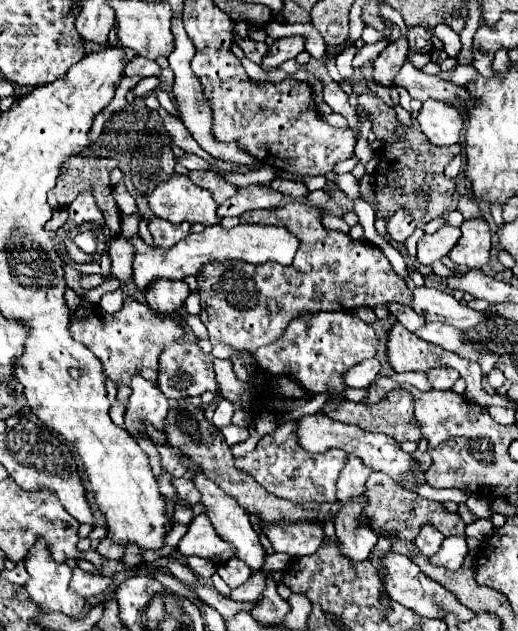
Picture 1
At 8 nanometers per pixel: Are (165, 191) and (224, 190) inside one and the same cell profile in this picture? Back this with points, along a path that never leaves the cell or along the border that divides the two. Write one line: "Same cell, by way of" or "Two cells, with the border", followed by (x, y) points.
Two cells, with the border (188, 175), (196, 186), (201, 186), (208, 190), (212, 198), (219, 203)

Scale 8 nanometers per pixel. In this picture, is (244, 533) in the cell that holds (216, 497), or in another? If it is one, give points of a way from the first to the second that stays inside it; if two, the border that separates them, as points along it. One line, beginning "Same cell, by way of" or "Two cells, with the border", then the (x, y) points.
Same cell, by way of (234, 515)

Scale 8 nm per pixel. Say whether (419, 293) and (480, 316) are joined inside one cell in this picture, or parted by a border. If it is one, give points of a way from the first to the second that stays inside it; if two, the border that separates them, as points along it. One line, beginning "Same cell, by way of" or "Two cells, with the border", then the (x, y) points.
Same cell, by way of (449, 311)

